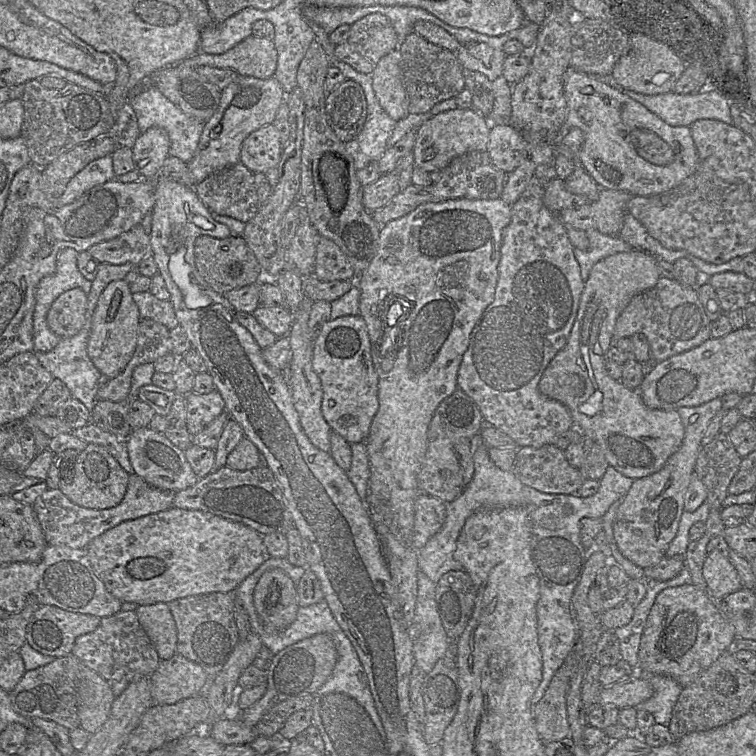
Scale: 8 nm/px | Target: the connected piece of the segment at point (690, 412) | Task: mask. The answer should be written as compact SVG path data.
M721 397L699 406L678 408L676 411L685 427L681 446L658 472L634 479L631 488L622 498L613 522L613 536L621 554L635 565L645 569L656 565L665 557L685 510L685 492L695 472L696 460L704 445L707 428L721 409Z

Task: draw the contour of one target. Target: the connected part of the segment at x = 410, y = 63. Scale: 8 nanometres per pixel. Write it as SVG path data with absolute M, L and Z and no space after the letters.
M410 32L400 41L401 74L407 95L407 108L410 114L428 113L439 102L455 98L464 88L463 66L456 52L437 46Z

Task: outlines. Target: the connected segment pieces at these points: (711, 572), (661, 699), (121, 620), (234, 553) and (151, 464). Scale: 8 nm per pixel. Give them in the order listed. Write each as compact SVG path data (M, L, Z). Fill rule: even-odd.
M715 549L707 555L702 573L707 593L713 600L722 600L742 588L736 569L721 549Z
M646 670L634 671L638 671L638 677L649 682L653 688L653 695L635 708L650 712L657 724L667 726L671 720L672 710L680 695L682 686L665 675Z
M119 611L112 616L101 618L95 631L76 639L71 655L105 680L118 682L149 677L161 661L134 611Z
M173 506L120 523L93 539L86 546L85 553L92 570L114 597L139 606L168 604L177 599L212 592L234 592L270 556L263 535L255 529L208 512Z
M149 427L132 430L126 447L134 473L154 487L182 491L199 479L186 460L184 451L173 445L163 433Z

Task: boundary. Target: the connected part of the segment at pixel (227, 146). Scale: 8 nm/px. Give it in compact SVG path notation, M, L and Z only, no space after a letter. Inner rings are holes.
M241 76L221 91L219 106L204 124L192 160L187 164L192 177L192 187L209 175L240 161L241 145L253 131L273 122L286 94L274 78L259 79Z

